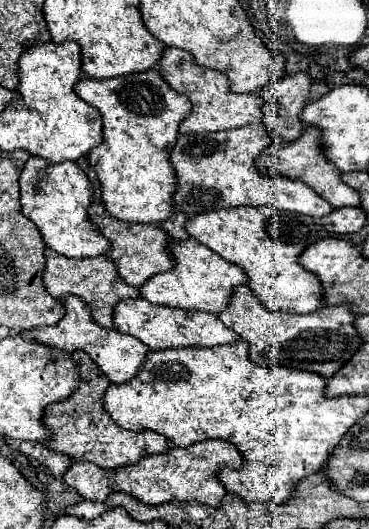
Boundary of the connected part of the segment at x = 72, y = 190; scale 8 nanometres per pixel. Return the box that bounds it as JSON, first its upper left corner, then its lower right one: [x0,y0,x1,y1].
[20,156,112,258]

